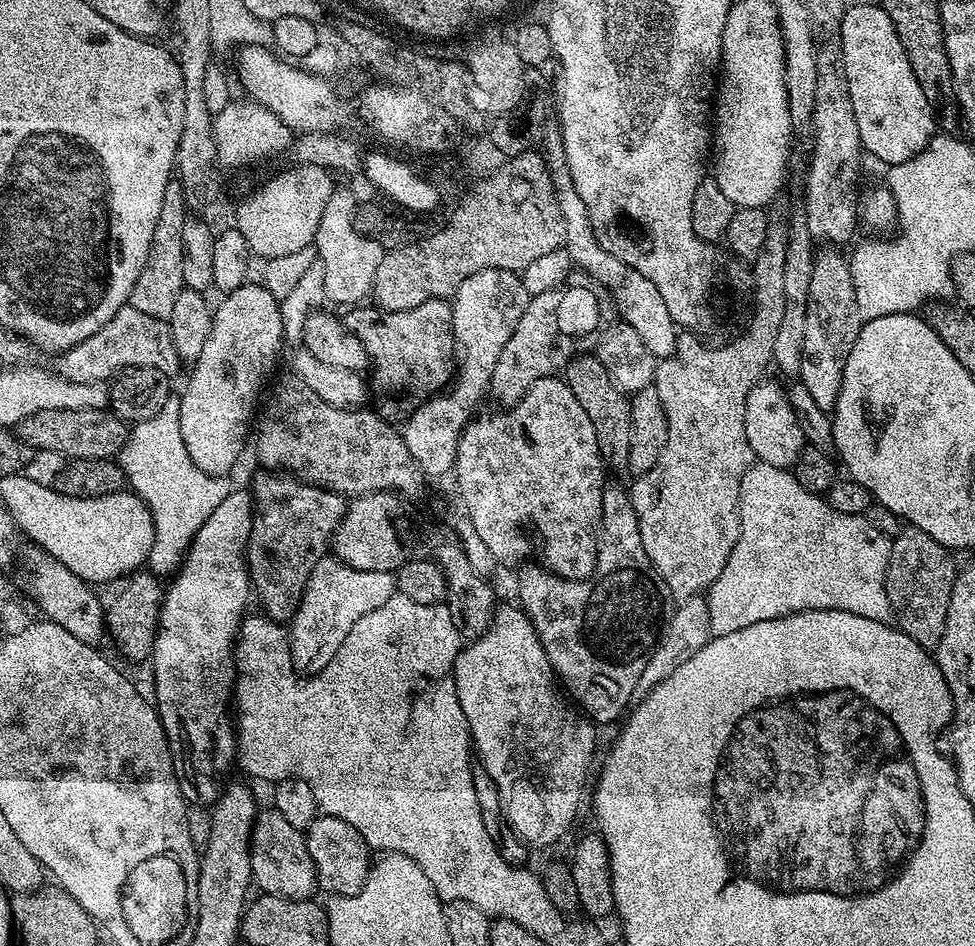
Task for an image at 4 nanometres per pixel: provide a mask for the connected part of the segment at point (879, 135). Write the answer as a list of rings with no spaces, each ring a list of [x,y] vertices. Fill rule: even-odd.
[[[853,3],[842,18],[842,62],[846,62],[846,82],[850,86],[850,102],[854,105],[854,122],[858,122],[861,149],[867,155],[869,152],[874,159],[881,160],[884,166],[914,158],[914,154],[918,154],[937,135],[938,120],[932,103],[926,94],[922,94],[922,86],[918,86],[918,78],[914,78],[910,58],[906,58],[906,50],[902,42],[898,42],[890,14],[886,14],[879,3]]]

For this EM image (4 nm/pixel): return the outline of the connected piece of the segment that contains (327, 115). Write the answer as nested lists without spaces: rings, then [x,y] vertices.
[[[263,43],[246,44],[239,49],[236,72],[241,86],[248,91],[245,93],[257,104],[266,106],[293,133],[333,131],[340,120],[340,100],[332,89],[333,81],[281,58],[271,47],[264,47]]]

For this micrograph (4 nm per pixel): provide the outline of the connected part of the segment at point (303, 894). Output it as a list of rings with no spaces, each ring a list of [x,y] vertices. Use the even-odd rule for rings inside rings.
[[[275,806],[261,807],[253,822],[250,866],[255,887],[270,896],[285,896],[291,900],[311,900],[317,895],[314,858],[310,858],[307,835],[290,826]]]

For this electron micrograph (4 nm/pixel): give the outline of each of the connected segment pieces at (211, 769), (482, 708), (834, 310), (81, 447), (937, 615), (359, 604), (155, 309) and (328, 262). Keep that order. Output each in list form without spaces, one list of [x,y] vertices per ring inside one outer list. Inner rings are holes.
[[[233,487],[226,498],[218,505],[218,510],[202,522],[202,530],[192,540],[192,545],[184,554],[184,559],[178,571],[171,577],[172,585],[168,584],[164,593],[164,604],[161,606],[160,625],[157,628],[156,641],[153,644],[150,665],[152,664],[152,680],[156,683],[156,700],[154,707],[160,716],[160,721],[164,727],[164,733],[168,739],[168,748],[172,751],[172,765],[176,771],[176,780],[180,784],[180,793],[183,794],[185,801],[192,806],[212,806],[221,796],[222,791],[229,783],[228,771],[234,768],[238,757],[236,754],[236,730],[233,717],[230,715],[230,705],[234,700],[234,689],[236,686],[236,634],[240,630],[240,622],[246,615],[244,607],[250,600],[250,577],[248,575],[248,539],[252,529],[252,494],[247,487]]]
[[[519,606],[497,607],[488,629],[477,640],[461,647],[452,673],[478,764],[493,779],[509,826],[533,849],[544,848],[562,839],[575,822],[576,807],[584,796],[588,767],[596,752],[597,729],[593,721],[577,711],[562,695],[546,658],[546,650],[524,609]]]
[[[828,246],[825,252],[817,251],[812,262],[810,274],[810,294],[806,304],[806,326],[802,334],[802,366],[799,383],[810,390],[810,398],[831,413],[836,406],[838,390],[842,386],[842,370],[846,358],[858,338],[862,323],[858,306],[854,302],[854,282],[850,278],[848,261],[843,251]]]
[[[55,408],[38,410],[29,416],[23,416],[14,426],[16,436],[28,448],[41,452],[62,454],[69,461],[74,460],[110,460],[119,457],[122,446],[128,440],[129,425],[120,420],[111,410],[104,408]]]
[[[911,526],[901,527],[900,533],[892,540],[886,570],[886,598],[890,598],[895,627],[902,629],[918,646],[934,650],[946,630],[946,614],[950,606],[950,594],[958,575],[958,564],[952,561],[953,553],[943,548],[930,534]]]
[[[331,554],[322,557],[318,566],[310,570],[302,602],[290,621],[292,641],[286,644],[286,648],[292,654],[291,667],[305,677],[322,671],[329,664],[330,658],[338,654],[338,646],[346,642],[346,634],[350,634],[354,622],[362,618],[362,614],[378,610],[382,602],[397,595],[397,592],[393,573],[354,570]]]
[[[176,178],[169,180],[166,194],[162,194],[162,210],[158,213],[158,223],[154,226],[154,238],[150,242],[146,266],[142,266],[142,274],[138,274],[138,282],[134,282],[134,290],[128,299],[131,308],[142,310],[142,314],[150,314],[150,318],[167,322],[174,311],[174,301],[185,288],[182,278],[182,226],[189,212],[180,181]]]
[[[337,187],[322,206],[322,218],[318,222],[315,246],[322,271],[325,274],[325,301],[330,305],[356,306],[367,301],[372,295],[374,273],[378,262],[382,262],[386,249],[378,242],[370,242],[358,230],[354,230],[354,214],[358,197],[348,188]]]

